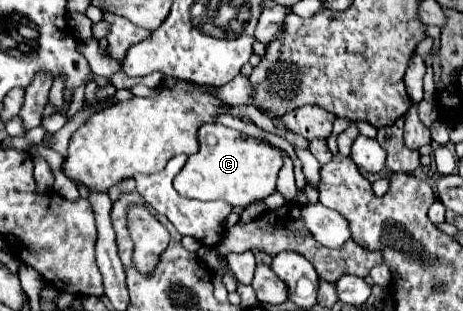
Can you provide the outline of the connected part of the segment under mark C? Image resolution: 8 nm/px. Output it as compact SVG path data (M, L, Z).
M203 124L199 128L199 152L189 156L183 170L175 176L173 186L185 198L225 200L231 206L247 206L275 192L275 180L283 166L279 150L241 136L223 124Z

